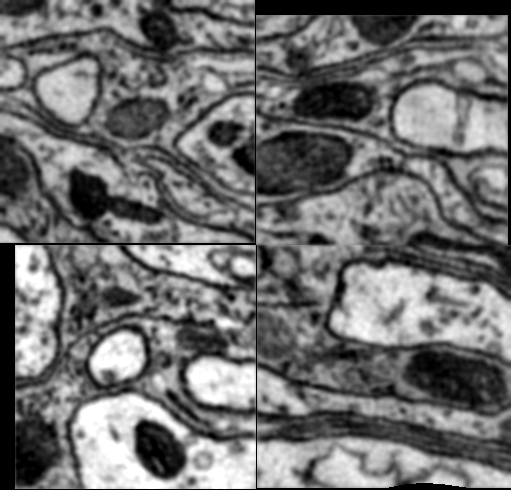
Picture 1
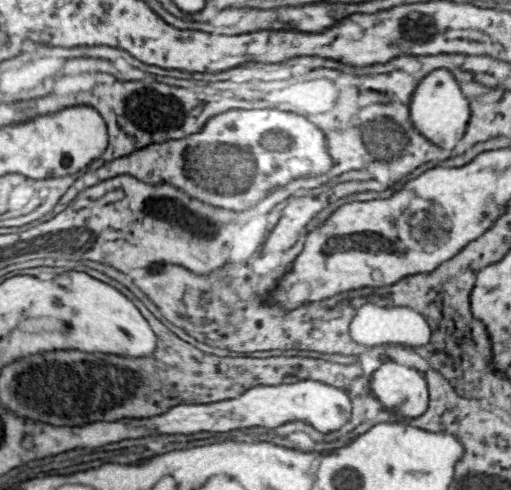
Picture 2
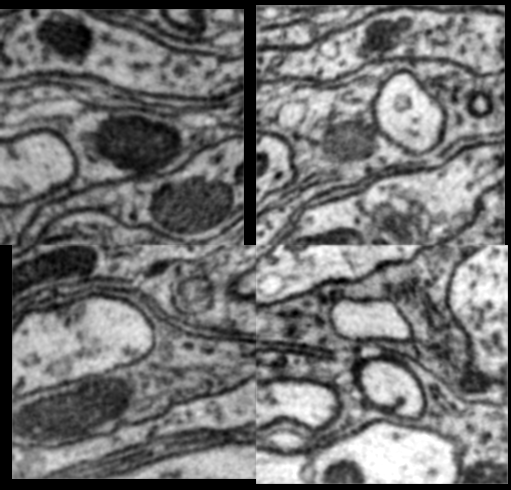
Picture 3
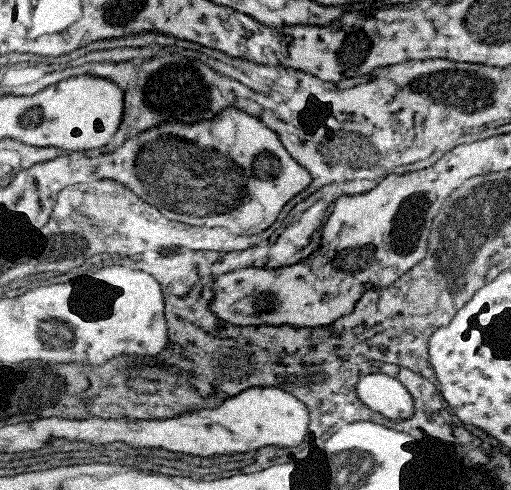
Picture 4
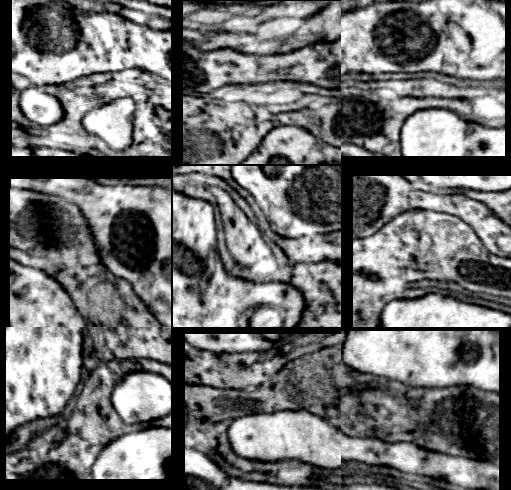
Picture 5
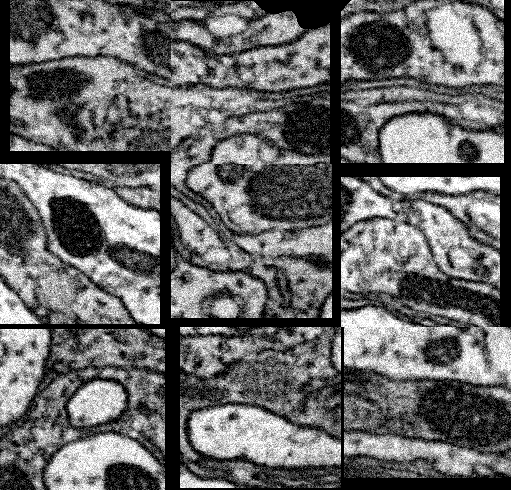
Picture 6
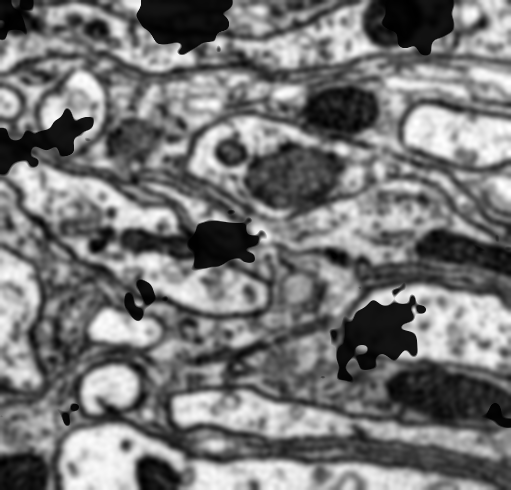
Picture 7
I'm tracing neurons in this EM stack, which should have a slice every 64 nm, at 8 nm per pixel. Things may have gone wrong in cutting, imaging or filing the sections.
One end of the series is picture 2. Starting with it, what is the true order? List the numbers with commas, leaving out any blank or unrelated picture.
2, 3, 7, 1, 5, 6, 4

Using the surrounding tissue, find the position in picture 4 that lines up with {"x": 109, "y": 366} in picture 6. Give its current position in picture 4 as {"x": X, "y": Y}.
{"x": 375, "y": 359}

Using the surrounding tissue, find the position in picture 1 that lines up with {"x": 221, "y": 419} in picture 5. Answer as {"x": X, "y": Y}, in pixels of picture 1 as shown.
{"x": 183, "y": 359}

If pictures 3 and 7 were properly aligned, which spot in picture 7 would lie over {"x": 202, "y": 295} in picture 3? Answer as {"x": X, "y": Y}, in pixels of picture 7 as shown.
{"x": 290, "y": 297}

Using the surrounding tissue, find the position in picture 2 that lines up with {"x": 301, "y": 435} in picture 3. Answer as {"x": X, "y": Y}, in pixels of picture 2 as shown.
{"x": 313, "y": 434}

